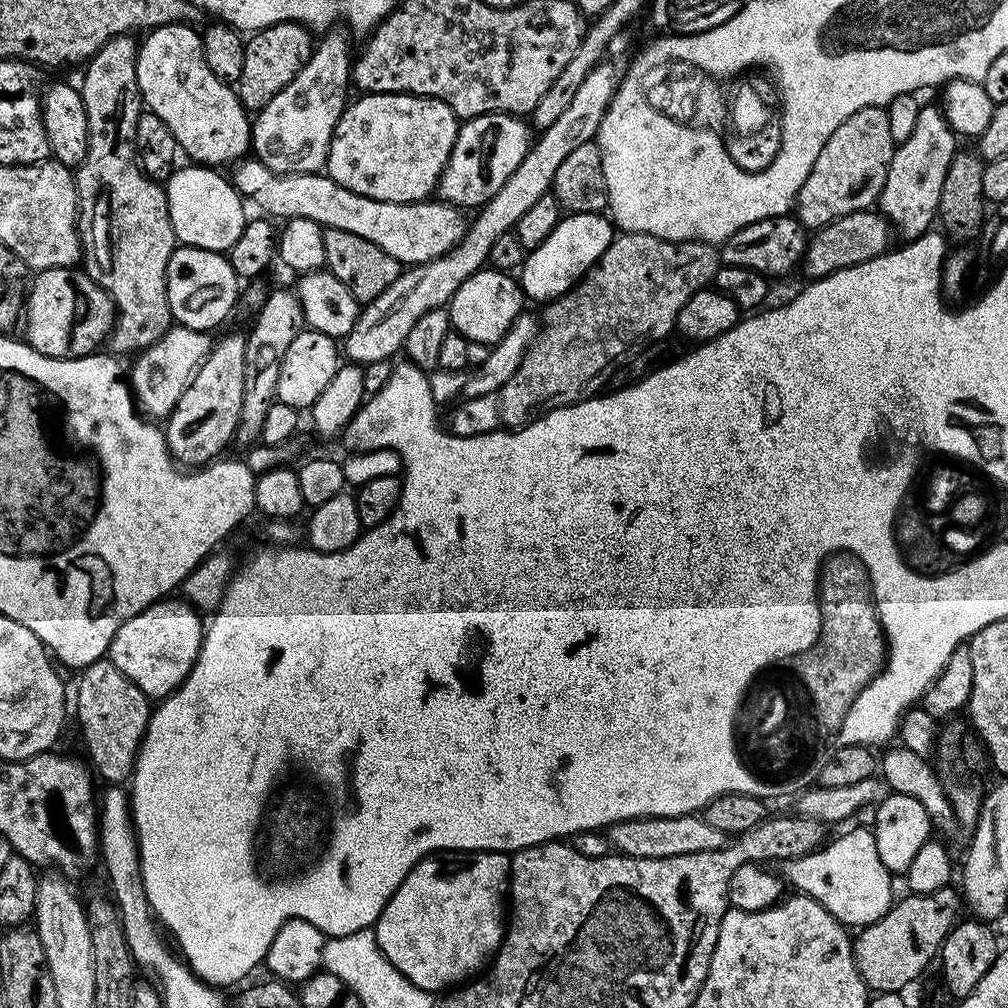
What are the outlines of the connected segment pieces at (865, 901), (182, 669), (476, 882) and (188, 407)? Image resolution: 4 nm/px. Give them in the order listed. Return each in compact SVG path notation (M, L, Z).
M869 806L858 813L858 820L864 823L864 828L852 828L831 840L823 847L804 855L802 858L782 859L775 861L770 870L785 884L790 884L792 889L814 898L828 913L838 918L840 924L848 928L861 928L872 925L879 918L884 917L892 908L895 901L893 892L893 875L882 865L878 857L878 848L875 845L873 832L869 827L876 817L875 807Z
M165 598L143 608L130 622L122 622L108 647L107 659L112 660L130 680L153 701L172 695L192 673L200 647L204 644L205 625L200 625L201 613L183 599Z
M448 850L443 854L425 856L410 870L410 874L406 874L402 886L398 886L376 919L376 941L384 957L414 986L429 994L436 994L439 988L451 989L479 973L500 947L506 927L506 897L509 892L509 853Z
M224 336L215 341L212 351L204 360L197 376L173 410L166 417L168 428L163 429L168 453L177 465L196 470L212 463L220 452L236 439L238 422L242 414L242 378L246 378L246 346L244 336Z

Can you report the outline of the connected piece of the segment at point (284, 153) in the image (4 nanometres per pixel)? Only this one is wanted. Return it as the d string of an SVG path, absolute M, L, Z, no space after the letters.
M347 31L327 33L295 76L266 106L255 113L252 125L252 147L260 160L278 176L320 172L328 163L328 151L334 130L346 107L344 95L350 89L350 55Z

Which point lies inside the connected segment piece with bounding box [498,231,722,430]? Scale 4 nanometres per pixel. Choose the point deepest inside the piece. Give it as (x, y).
(629, 300)

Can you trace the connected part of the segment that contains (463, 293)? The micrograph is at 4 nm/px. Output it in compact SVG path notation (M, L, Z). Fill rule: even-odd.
M485 266L474 273L458 290L454 290L454 298L448 301L446 311L451 327L460 332L474 344L494 345L510 330L514 318L525 311L526 297L521 291L515 275L498 272L491 266Z

